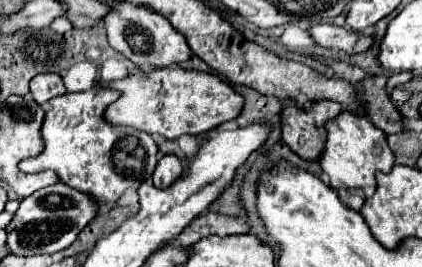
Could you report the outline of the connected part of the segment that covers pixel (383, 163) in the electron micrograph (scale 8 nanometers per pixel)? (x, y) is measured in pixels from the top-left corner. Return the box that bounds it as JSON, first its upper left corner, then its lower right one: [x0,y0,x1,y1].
[319,110,393,190]

